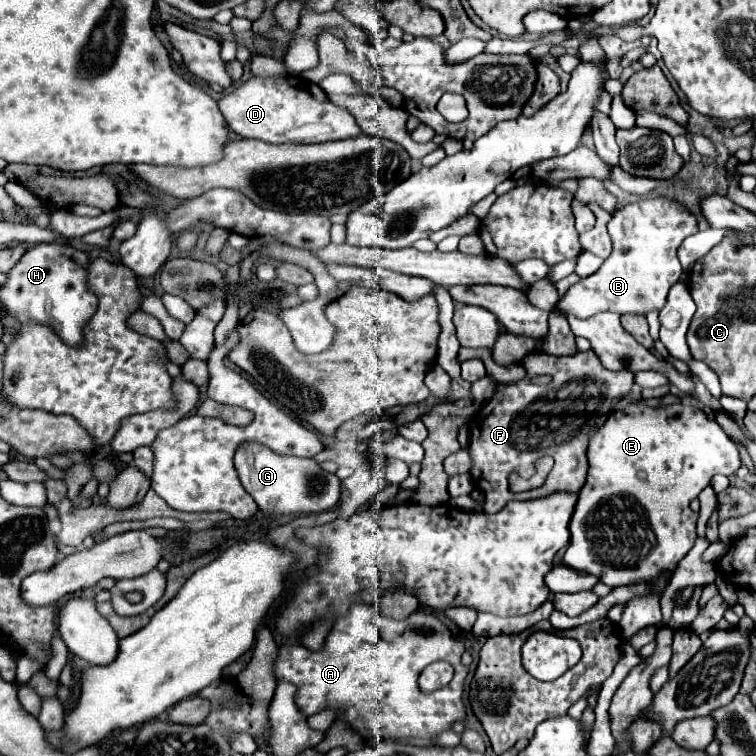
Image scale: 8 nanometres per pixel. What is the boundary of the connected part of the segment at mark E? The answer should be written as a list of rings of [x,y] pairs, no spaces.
[[[631,403],[625,409],[613,409],[589,439],[587,461],[587,479],[569,523],[571,541],[563,565],[595,575],[613,589],[635,583],[655,585],[661,573],[673,573],[697,539],[695,523],[699,513],[689,503],[709,485],[713,475],[723,473],[729,477],[741,465],[739,451],[721,425],[699,407],[683,403],[655,409]]]

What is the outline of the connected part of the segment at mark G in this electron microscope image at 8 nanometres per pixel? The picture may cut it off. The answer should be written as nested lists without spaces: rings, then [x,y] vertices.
[[[243,443],[235,453],[235,469],[239,473],[241,485],[267,517],[321,513],[333,509],[339,501],[341,481],[333,473],[323,471],[313,459],[283,457],[277,453],[269,453],[269,449],[259,443]]]

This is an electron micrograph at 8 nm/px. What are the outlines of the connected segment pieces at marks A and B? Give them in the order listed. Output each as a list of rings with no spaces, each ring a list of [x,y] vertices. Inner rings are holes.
[[[355,603],[347,615],[343,615],[331,629],[325,639],[323,651],[309,651],[303,645],[283,645],[279,647],[279,655],[275,661],[275,677],[283,677],[283,681],[291,681],[299,685],[297,689],[297,705],[305,715],[315,715],[323,707],[335,707],[337,719],[345,721],[351,729],[355,729],[365,741],[369,737],[371,743],[381,739],[401,739],[401,737],[421,737],[431,739],[441,731],[449,729],[451,723],[465,719],[465,705],[461,701],[463,681],[467,677],[467,667],[461,665],[461,655],[465,645],[461,639],[455,639],[449,629],[441,623],[441,619],[429,609],[413,611],[405,621],[393,621],[379,613],[375,605]],[[447,661],[455,667],[455,675],[449,685],[443,689],[423,695],[417,687],[417,679],[421,671],[435,663]]]
[[[651,197],[617,209],[607,229],[613,239],[613,253],[605,259],[597,273],[569,287],[569,291],[555,303],[555,313],[587,319],[603,311],[623,315],[661,309],[665,305],[669,287],[677,283],[683,273],[677,259],[677,247],[687,235],[697,231],[697,221],[677,201],[667,197]]]

